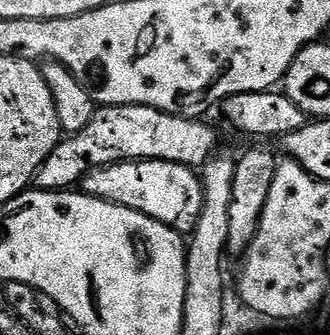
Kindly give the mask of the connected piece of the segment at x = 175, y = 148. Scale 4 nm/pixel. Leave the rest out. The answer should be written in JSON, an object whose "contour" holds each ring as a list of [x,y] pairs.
{"contour":[[[114,104],[98,107],[91,122],[79,132],[66,135],[61,143],[51,150],[51,154],[37,171],[35,184],[43,192],[60,192],[80,185],[88,172],[96,168],[105,168],[109,164],[122,164],[124,160],[162,160],[172,164],[182,164],[194,170],[200,169],[207,161],[213,159],[217,148],[217,136],[197,118],[186,118],[184,115],[172,116],[170,112],[160,112],[138,104]]]}

